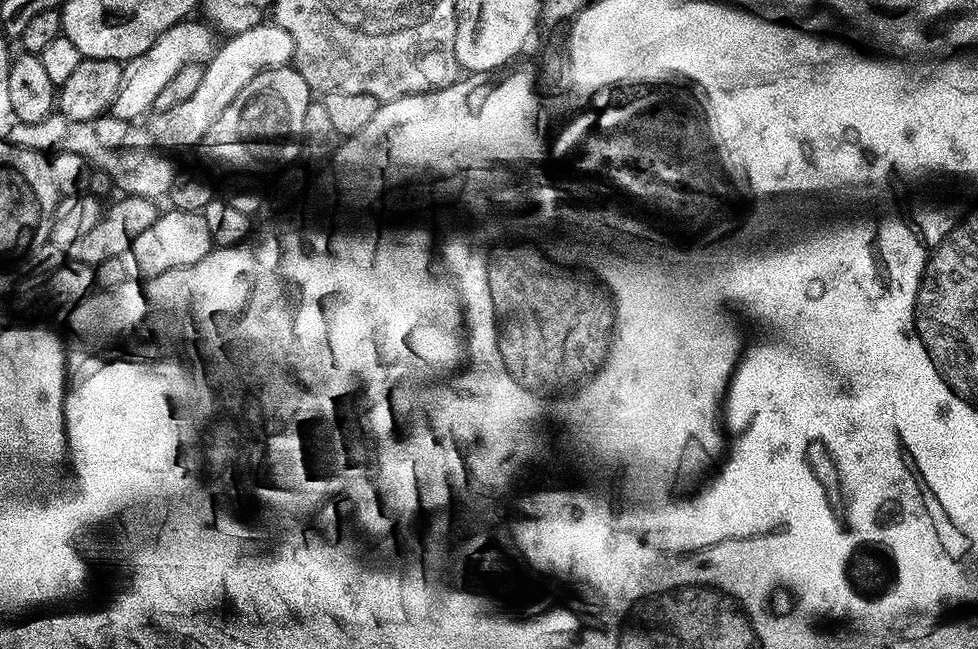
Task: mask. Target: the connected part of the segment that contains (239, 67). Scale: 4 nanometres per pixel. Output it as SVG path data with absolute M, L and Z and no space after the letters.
M265 22L250 30L229 35L228 40L213 51L204 69L204 77L194 91L194 98L186 98L186 102L178 102L165 112L156 112L146 120L146 129L151 143L160 150L165 148L192 148L201 143L204 135L218 122L222 110L238 98L238 94L255 76L271 68L286 68L292 64L294 42L286 30L282 30L274 22Z

